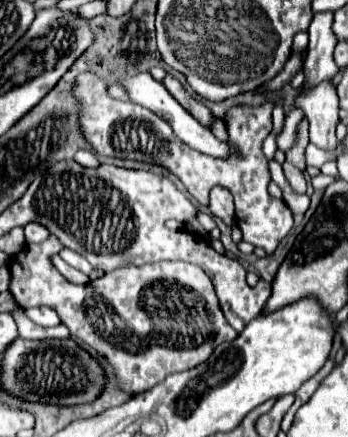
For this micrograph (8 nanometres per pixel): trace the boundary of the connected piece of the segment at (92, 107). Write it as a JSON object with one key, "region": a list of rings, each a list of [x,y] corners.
{"region":[[[81,72],[71,92],[79,104],[79,132],[93,146],[97,154],[165,166],[185,184],[189,194],[201,206],[207,206],[213,186],[219,184],[229,188],[235,200],[235,216],[237,216],[237,226],[243,232],[243,240],[251,242],[253,246],[265,248],[267,254],[271,254],[277,248],[277,244],[289,234],[293,226],[291,210],[285,206],[283,200],[277,200],[269,194],[267,186],[271,178],[269,178],[267,158],[261,152],[261,142],[265,136],[269,136],[273,128],[271,100],[259,106],[237,104],[225,114],[225,126],[229,134],[229,156],[227,160],[223,160],[223,158],[205,156],[189,148],[185,142],[177,138],[177,134],[173,134],[173,128],[165,120],[161,120],[147,108],[107,96],[105,82],[95,72]]]}

